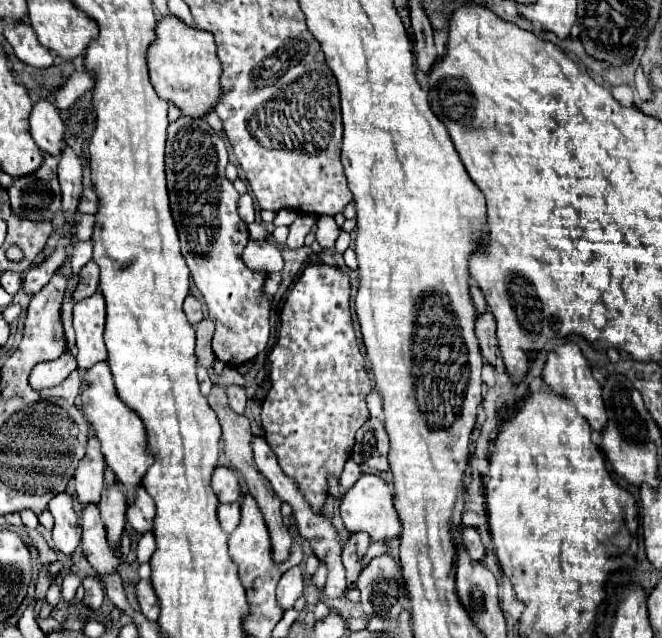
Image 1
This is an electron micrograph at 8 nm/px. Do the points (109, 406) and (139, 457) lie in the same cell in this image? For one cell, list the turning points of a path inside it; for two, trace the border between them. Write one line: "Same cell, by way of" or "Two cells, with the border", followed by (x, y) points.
Same cell, by way of (118, 431)

